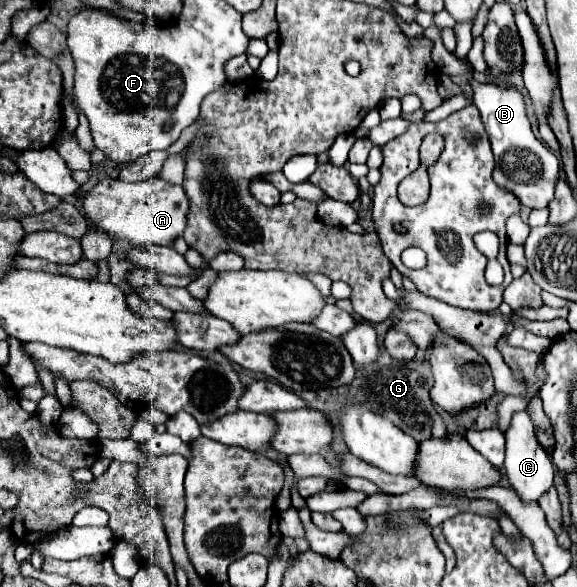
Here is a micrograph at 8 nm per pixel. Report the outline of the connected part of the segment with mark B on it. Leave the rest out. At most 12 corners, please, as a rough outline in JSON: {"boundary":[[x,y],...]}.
{"boundary":[[473,82],[493,180],[545,208],[559,160],[533,136],[515,86]]}

